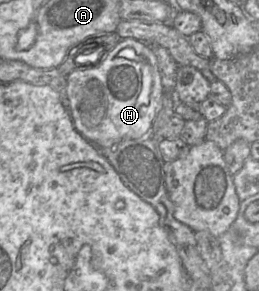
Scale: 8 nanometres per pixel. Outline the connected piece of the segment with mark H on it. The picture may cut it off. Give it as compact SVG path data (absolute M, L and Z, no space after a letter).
M123 38L110 51L103 53L95 66L74 70L66 76L64 101L74 128L97 146L149 135L163 96L154 52L138 40Z

